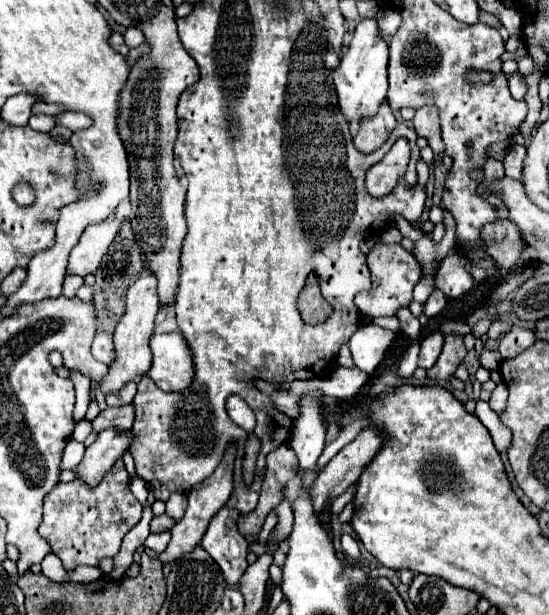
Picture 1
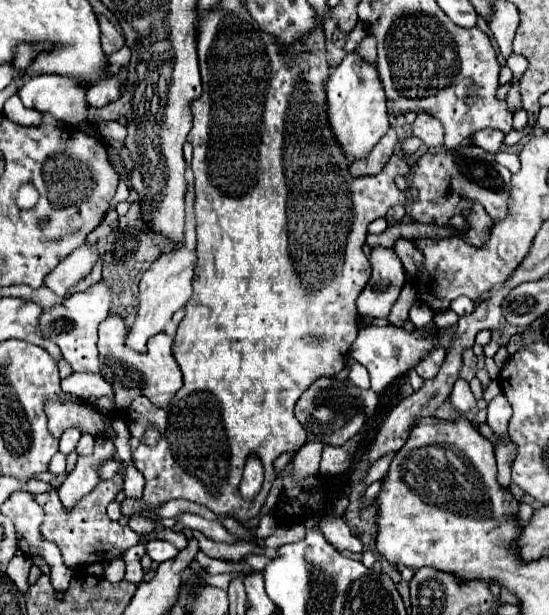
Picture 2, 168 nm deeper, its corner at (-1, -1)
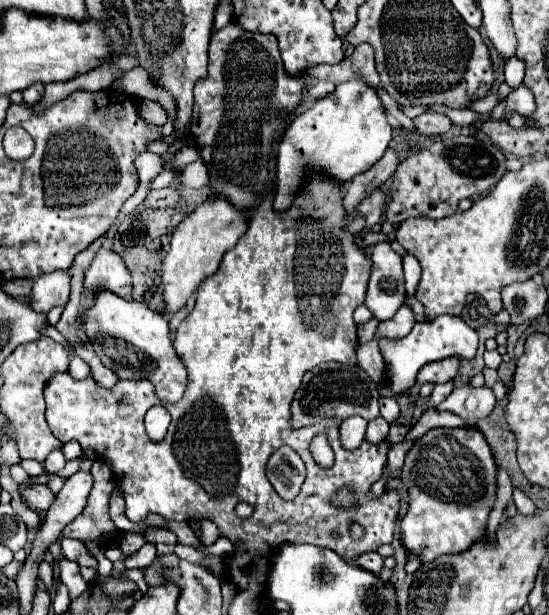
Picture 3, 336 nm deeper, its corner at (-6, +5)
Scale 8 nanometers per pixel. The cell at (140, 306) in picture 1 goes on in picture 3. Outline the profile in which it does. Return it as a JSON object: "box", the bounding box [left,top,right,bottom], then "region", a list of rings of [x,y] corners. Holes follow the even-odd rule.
{"box":[161,196,247,316],"region":[[[221,196],[203,202],[191,216],[183,218],[183,222],[175,228],[171,236],[171,250],[161,262],[161,292],[163,292],[163,314],[173,316],[179,312],[187,298],[197,290],[197,286],[217,270],[223,254],[237,244],[247,228],[247,216],[243,212],[235,212],[227,200]]]}

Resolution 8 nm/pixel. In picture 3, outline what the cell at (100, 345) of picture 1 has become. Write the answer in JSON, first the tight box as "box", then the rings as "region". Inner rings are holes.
{"box":[85,292,187,404],"region":[[[99,292],[97,304],[85,312],[85,334],[93,344],[93,350],[101,358],[101,362],[117,374],[119,380],[149,380],[155,386],[155,394],[163,404],[177,402],[187,386],[187,368],[183,360],[177,356],[173,348],[173,340],[169,334],[169,322],[165,316],[153,312],[147,308],[145,302],[129,302],[125,298],[119,298],[111,292]]]}

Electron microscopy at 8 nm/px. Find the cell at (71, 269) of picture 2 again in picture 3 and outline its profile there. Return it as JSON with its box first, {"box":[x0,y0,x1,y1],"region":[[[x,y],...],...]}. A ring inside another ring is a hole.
{"box":[31,270,71,312],"region":[[[53,270],[49,274],[41,274],[31,290],[31,306],[39,312],[49,312],[49,308],[57,304],[67,304],[69,300],[69,282],[71,276],[67,270]]]}

